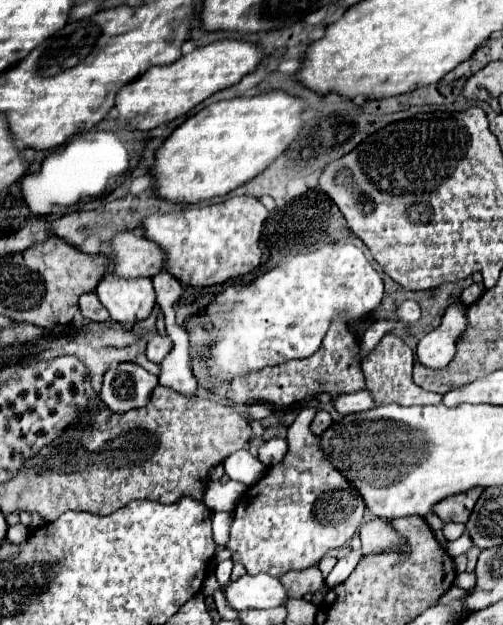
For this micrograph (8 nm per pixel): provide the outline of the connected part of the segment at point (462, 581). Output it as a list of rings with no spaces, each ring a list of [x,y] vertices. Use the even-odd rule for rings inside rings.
[[[468,572],[457,573],[454,585],[462,588],[466,591],[472,590],[476,585],[476,576],[475,574]]]

